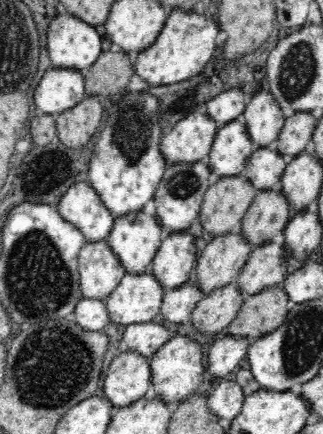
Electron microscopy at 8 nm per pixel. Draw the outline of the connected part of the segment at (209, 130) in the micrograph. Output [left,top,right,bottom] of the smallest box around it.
[160,109,216,163]

